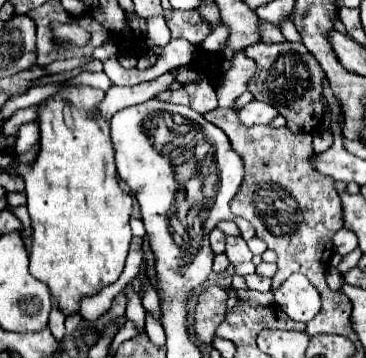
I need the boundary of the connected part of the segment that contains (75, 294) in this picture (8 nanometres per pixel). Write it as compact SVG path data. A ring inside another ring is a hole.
M67 85L57 95L37 105L37 123L39 123L39 153L31 167L17 168L25 181L27 207L33 227L33 245L29 251L29 271L39 281L47 283L55 303L63 309L65 315L79 311L79 299L85 295L95 295L101 287L119 279L125 259L131 245L131 211L133 197L119 187L117 169L115 169L115 147L109 133L109 121L101 117L99 103L103 101L105 91L89 85Z

